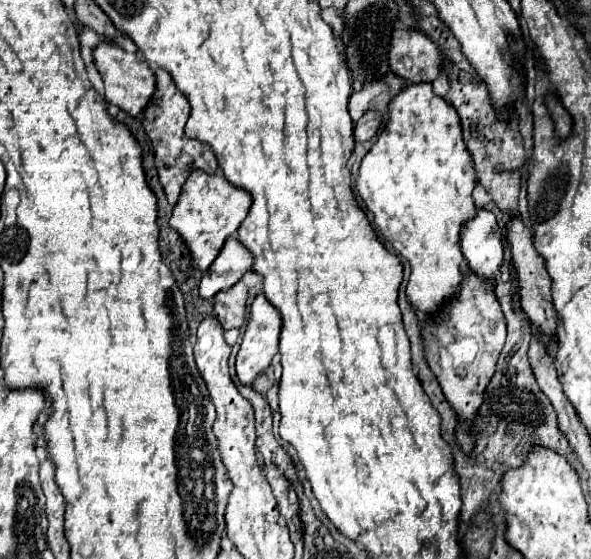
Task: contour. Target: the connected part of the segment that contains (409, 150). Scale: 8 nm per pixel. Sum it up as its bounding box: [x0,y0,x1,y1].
[356,82,504,314]

